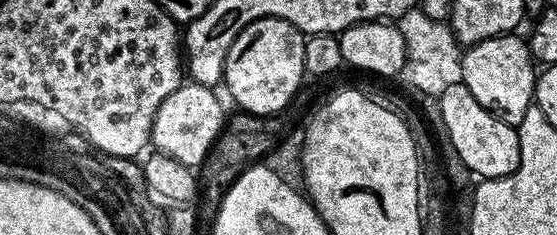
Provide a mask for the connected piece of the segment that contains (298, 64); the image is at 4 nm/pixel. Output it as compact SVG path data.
M265 16L243 29L227 54L223 77L224 87L229 87L236 107L255 116L281 114L296 94L301 76L306 75L304 45L305 36L298 28L274 16Z

